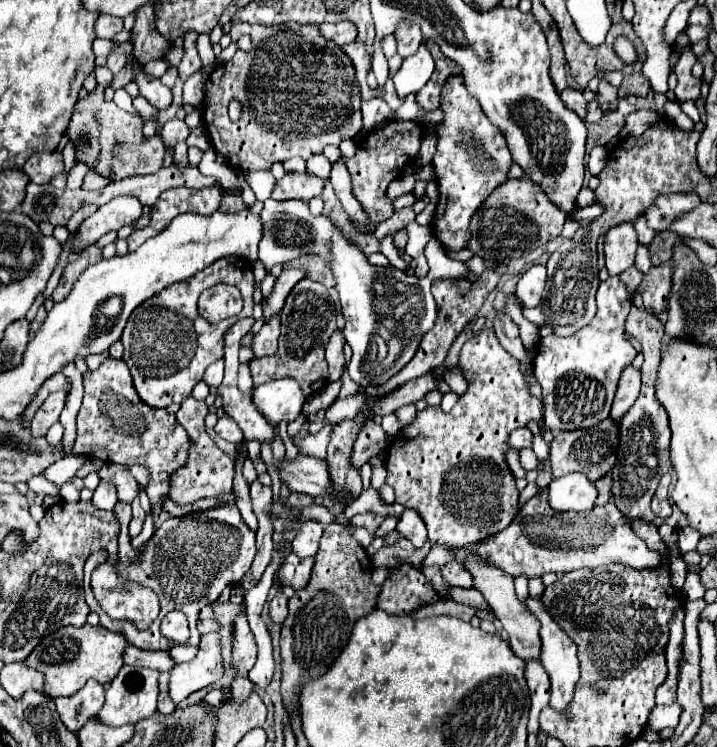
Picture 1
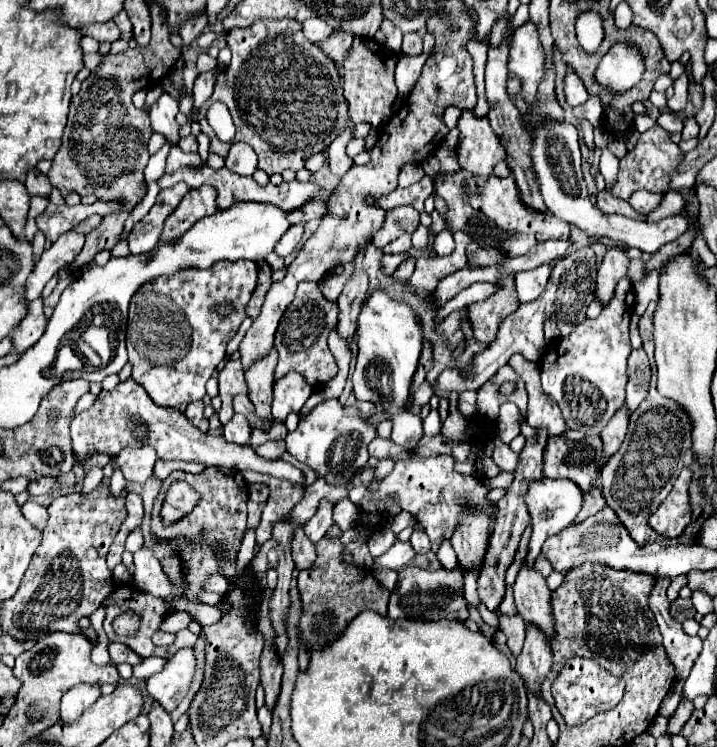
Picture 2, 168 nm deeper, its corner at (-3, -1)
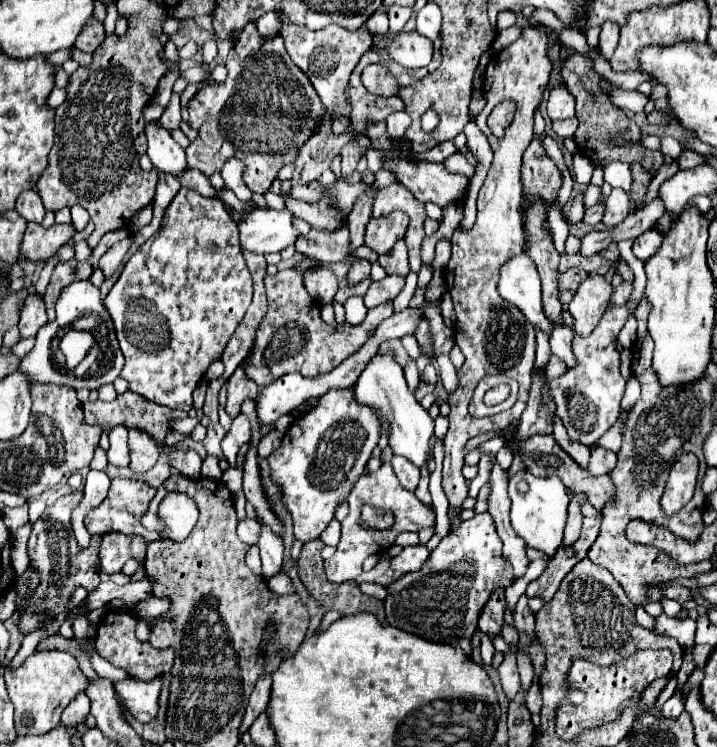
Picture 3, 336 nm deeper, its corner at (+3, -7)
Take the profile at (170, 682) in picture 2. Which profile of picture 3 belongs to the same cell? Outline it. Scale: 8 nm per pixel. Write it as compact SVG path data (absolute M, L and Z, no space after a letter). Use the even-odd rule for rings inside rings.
M157 676L153 680L137 680L129 678L115 684L115 690L119 692L119 698L123 700L123 706L143 724L157 718L159 710L159 692L161 692L163 676Z

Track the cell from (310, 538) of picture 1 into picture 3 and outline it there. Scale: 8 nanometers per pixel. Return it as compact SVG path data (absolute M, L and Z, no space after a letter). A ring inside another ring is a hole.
M353 386L327 392L317 408L295 418L281 446L267 460L271 478L283 488L283 500L293 516L297 540L305 544L319 538L333 520L335 508L347 500L347 494L363 474L379 442L379 428L381 424L375 412L353 400Z

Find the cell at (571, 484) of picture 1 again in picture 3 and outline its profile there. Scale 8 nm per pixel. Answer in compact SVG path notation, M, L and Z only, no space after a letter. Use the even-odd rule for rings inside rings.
M517 472L509 480L509 498L511 498L511 524L523 542L535 550L547 552L553 556L557 546L563 540L563 530L567 524L567 506L569 494L559 478L537 478L531 472Z

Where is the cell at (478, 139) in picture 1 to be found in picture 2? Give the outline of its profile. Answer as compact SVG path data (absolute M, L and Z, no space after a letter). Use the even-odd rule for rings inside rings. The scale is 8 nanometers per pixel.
M463 112L457 124L461 130L457 158L463 170L469 170L479 176L491 176L493 166L499 160L505 160L505 148L499 144L499 138L489 126L487 118L475 118L473 112Z

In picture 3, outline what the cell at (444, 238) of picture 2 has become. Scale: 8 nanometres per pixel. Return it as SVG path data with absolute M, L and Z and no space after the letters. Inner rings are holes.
M441 240L437 244L437 252L435 252L435 258L433 258L433 268L435 270L443 270L447 266L451 258L451 242L449 240Z

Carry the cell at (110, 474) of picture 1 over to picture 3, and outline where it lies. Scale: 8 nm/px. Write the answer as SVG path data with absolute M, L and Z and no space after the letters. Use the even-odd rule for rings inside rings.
M129 434L129 468L135 474L145 474L159 458L159 448L145 434Z

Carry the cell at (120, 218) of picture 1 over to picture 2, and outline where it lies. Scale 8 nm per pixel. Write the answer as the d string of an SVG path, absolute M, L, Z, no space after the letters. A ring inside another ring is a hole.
M71 230L71 232L65 232L57 242L53 242L49 250L41 254L41 260L29 274L29 280L25 282L25 290L23 290L25 304L41 298L43 286L53 278L57 270L69 266L77 258L77 254L83 248L83 242L85 242L85 236Z

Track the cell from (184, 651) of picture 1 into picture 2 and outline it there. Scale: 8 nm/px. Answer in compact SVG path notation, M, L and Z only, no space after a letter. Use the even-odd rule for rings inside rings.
M153 656L153 658L143 658L139 664L133 666L133 678L137 680L143 680L145 676L151 676L155 674L157 670L161 670L165 666L165 658L159 658L159 656Z

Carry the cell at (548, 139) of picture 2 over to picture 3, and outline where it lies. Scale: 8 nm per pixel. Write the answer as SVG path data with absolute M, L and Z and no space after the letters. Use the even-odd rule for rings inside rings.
M647 230L647 232L643 232L641 236L637 236L633 240L633 254L639 260L645 262L647 258L651 258L659 250L659 246L663 244L663 238L665 238L665 232L661 232L661 230Z

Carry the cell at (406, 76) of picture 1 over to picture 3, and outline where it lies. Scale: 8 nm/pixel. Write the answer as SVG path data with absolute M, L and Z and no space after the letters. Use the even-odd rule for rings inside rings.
M427 2L427 6L423 10L417 12L417 32L425 38L431 38L431 42L435 42L435 38L441 32L441 10Z

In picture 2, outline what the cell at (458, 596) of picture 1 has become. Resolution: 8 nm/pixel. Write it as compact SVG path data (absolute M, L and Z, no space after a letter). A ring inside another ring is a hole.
M499 616L501 620L501 632L507 636L507 646L513 652L513 656L519 656L525 640L525 622L521 616Z

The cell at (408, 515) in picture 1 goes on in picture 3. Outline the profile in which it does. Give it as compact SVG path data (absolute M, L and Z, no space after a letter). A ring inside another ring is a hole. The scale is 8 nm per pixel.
M407 546L403 548L403 552L391 562L391 568L401 572L401 574L407 574L407 572L415 572L423 566L423 562L427 560L429 556L429 550L425 546Z

